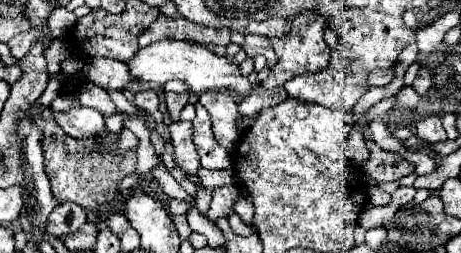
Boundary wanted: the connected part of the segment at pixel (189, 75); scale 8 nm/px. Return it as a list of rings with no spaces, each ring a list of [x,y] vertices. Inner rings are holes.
[[[162,39],[156,43],[150,43],[142,47],[134,59],[130,59],[128,67],[130,73],[146,83],[156,83],[156,85],[166,85],[172,79],[178,79],[190,87],[190,91],[200,93],[200,91],[210,91],[210,89],[232,89],[240,97],[248,97],[254,89],[254,83],[242,73],[240,63],[246,59],[246,53],[240,49],[236,57],[228,59],[226,55],[216,55],[204,45],[188,43],[188,41],[174,41],[174,39]]]

